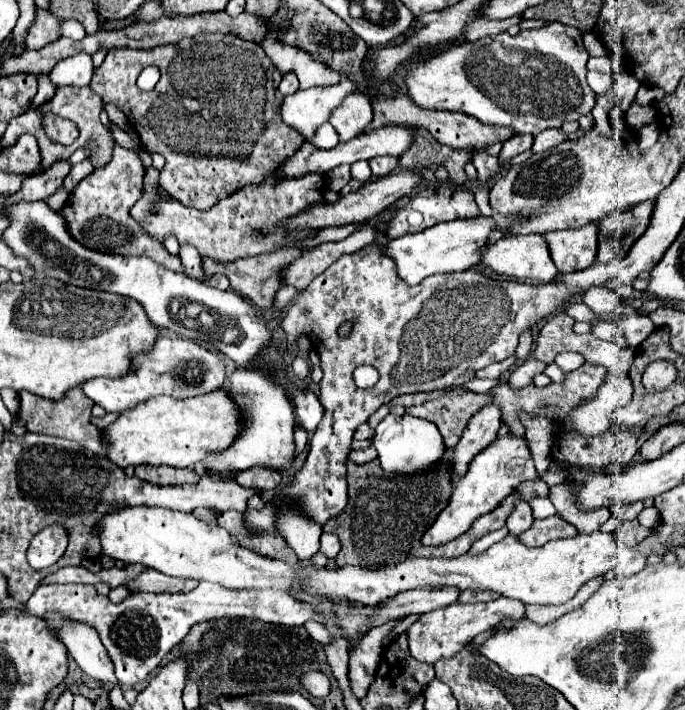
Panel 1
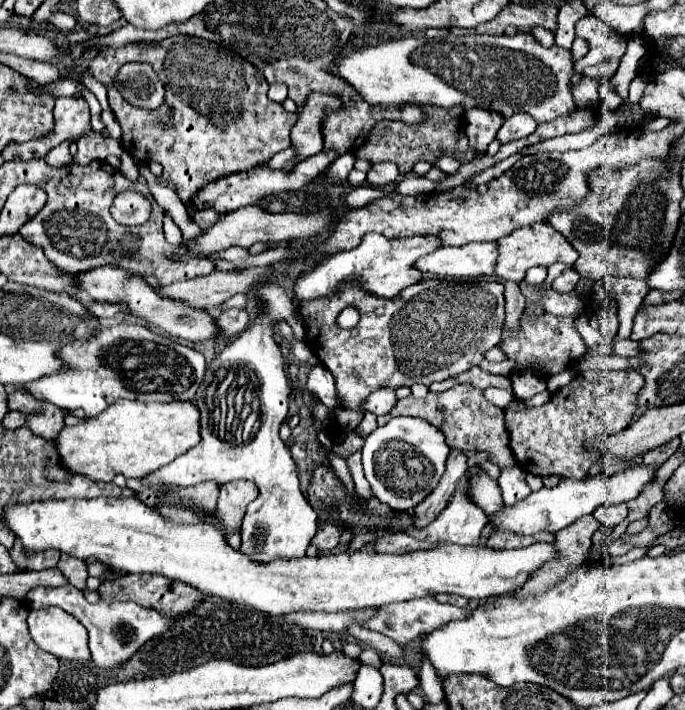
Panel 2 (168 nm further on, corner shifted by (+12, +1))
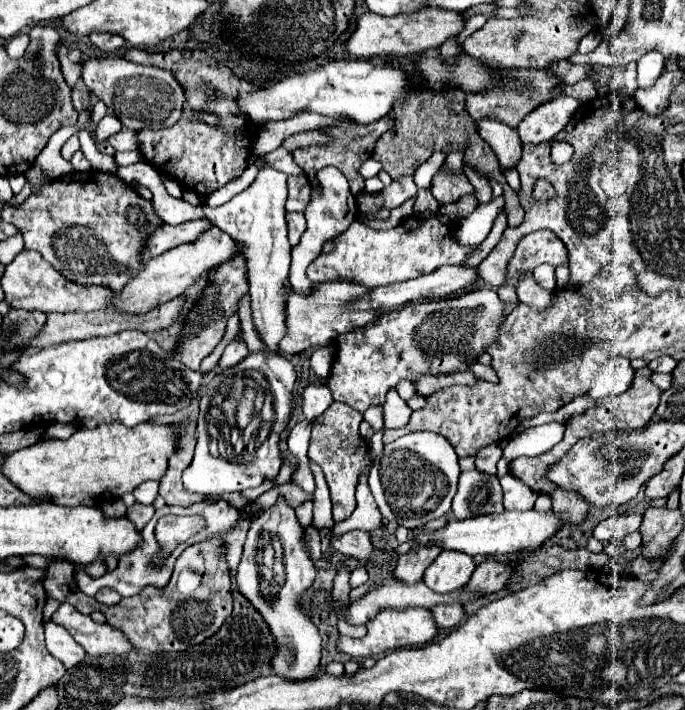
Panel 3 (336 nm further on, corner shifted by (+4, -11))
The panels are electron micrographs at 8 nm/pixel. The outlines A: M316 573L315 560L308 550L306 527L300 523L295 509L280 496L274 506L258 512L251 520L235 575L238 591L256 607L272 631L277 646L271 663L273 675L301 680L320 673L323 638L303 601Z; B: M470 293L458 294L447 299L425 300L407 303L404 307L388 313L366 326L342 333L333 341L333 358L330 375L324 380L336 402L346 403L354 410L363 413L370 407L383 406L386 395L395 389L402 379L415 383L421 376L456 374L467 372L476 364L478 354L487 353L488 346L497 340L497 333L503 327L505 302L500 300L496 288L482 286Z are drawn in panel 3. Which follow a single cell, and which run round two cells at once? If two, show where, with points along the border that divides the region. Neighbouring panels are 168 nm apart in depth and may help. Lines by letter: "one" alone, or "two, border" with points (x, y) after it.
A: one
B: one

